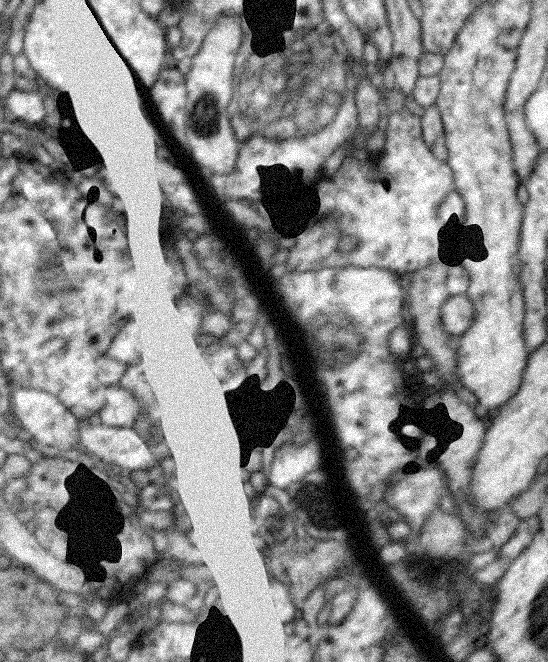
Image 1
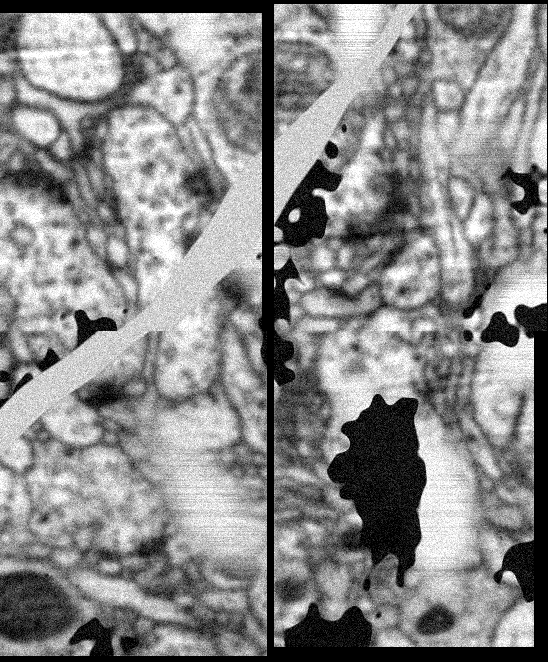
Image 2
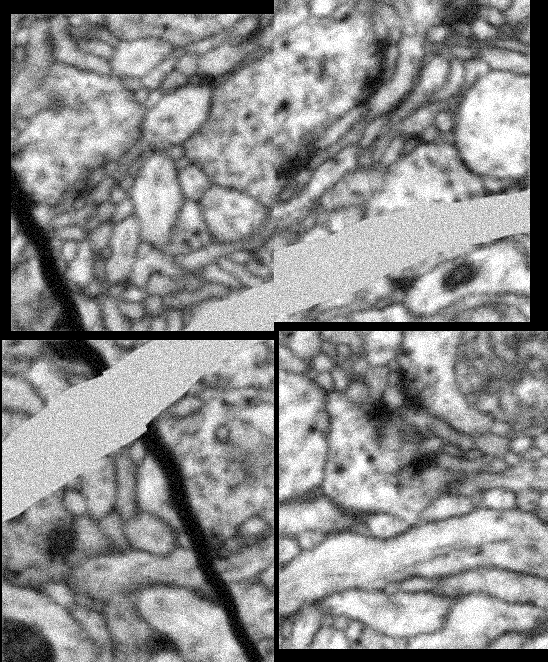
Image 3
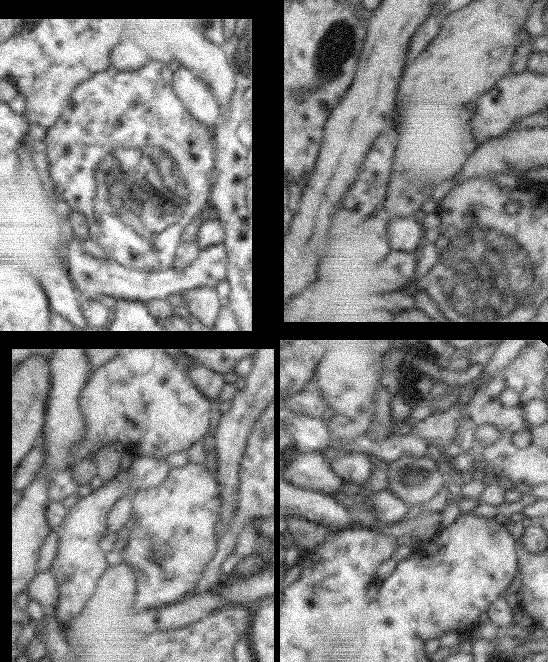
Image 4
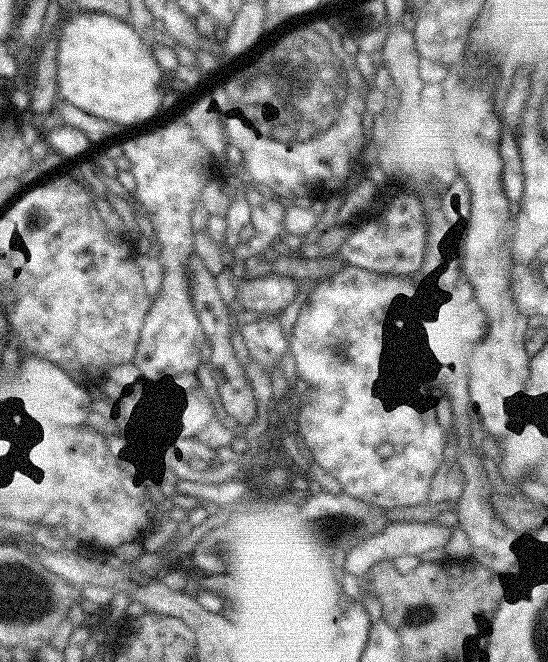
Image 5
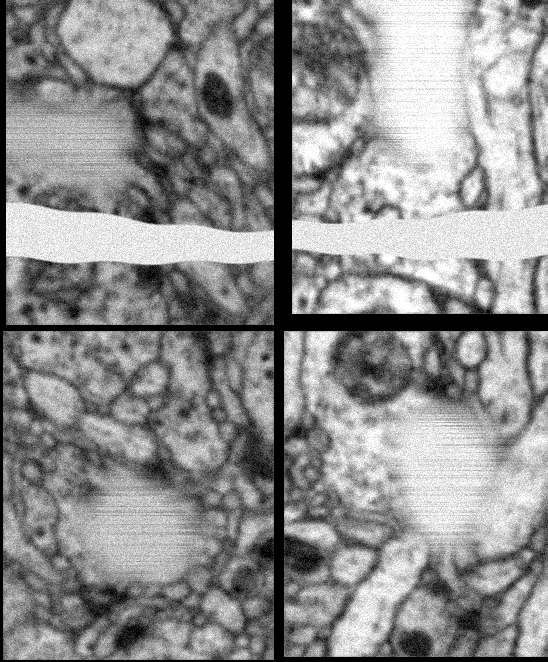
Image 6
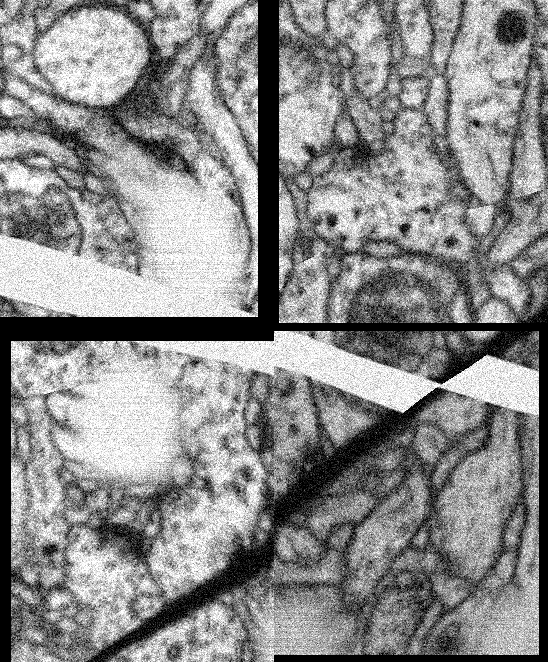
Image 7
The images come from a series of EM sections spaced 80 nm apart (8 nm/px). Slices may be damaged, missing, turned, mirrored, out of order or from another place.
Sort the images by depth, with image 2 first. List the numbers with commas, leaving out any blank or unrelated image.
2, 5, 3, 1, 6, 7, 4

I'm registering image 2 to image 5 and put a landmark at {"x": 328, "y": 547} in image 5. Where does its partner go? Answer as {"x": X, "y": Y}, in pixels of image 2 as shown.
{"x": 342, "y": 561}

